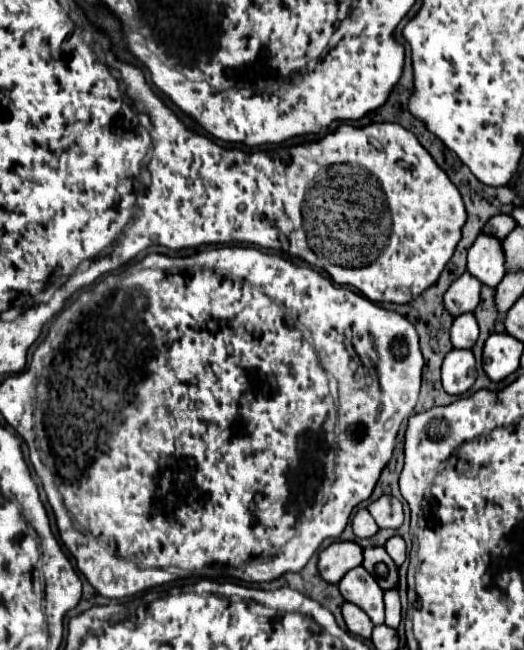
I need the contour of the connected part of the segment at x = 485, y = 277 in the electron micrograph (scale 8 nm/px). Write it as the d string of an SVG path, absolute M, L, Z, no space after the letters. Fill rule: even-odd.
M480 234L468 250L468 272L486 286L498 286L506 272L506 254L502 240L492 234Z

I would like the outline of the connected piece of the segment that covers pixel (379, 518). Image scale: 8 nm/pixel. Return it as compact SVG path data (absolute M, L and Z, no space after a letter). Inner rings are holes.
M380 496L368 506L368 510L380 528L400 528L404 522L402 502L394 496Z

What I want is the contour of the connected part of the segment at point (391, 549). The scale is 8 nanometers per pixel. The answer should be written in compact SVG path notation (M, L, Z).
M392 536L392 538L388 538L388 542L384 544L384 548L386 548L386 552L394 558L394 562L400 566L404 560L406 560L406 542L404 542L404 538L402 536Z

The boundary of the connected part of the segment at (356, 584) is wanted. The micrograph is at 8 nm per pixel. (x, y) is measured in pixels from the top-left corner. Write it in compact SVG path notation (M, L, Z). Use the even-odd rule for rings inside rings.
M364 566L352 568L340 582L338 582L340 594L344 600L360 606L374 624L384 622L384 602L382 602L382 590L374 582L374 578L368 574Z

